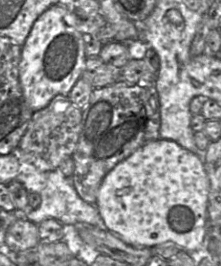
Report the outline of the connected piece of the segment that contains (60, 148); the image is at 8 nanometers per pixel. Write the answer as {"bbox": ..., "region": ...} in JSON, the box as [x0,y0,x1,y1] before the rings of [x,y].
{"bbox":[17,94,82,171],"region":[[[59,94],[43,109],[33,112],[29,124],[19,141],[17,148],[23,153],[23,159],[32,163],[40,171],[52,171],[59,167],[67,157],[72,156],[81,132],[82,110],[76,107],[68,96]]]}

